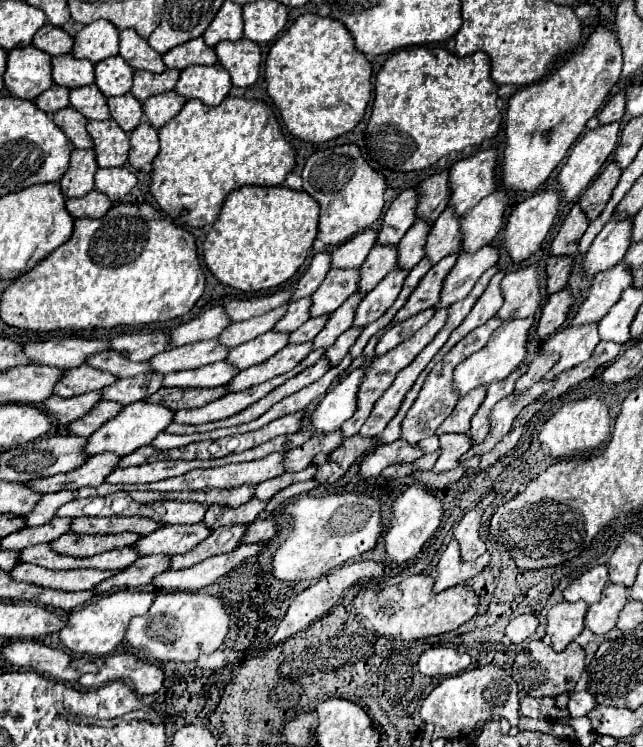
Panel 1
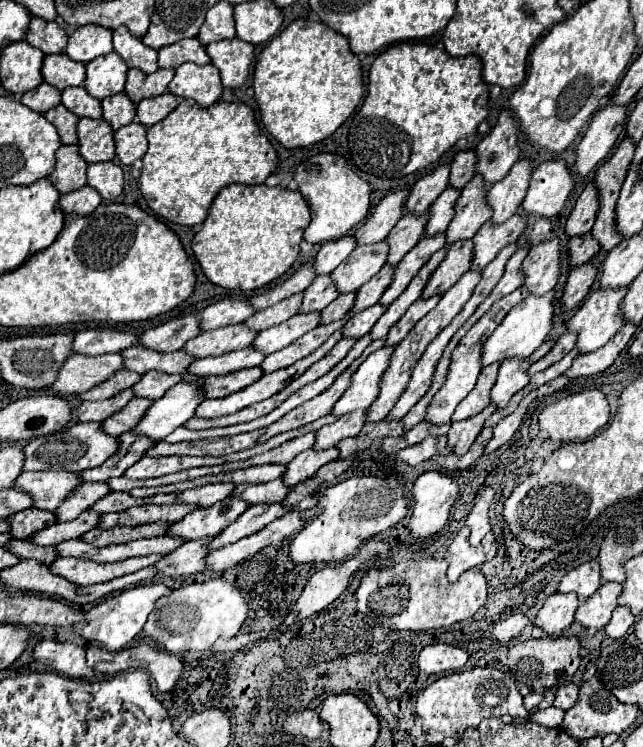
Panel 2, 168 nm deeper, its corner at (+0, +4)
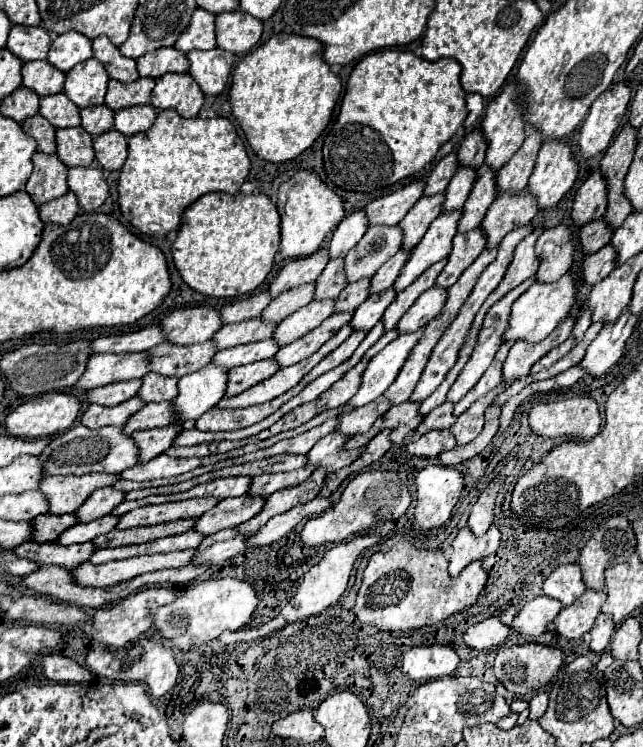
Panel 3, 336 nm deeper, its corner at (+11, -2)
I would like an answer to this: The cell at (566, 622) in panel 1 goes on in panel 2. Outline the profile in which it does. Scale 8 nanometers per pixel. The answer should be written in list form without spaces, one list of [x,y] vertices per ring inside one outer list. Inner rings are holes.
[[[552,594],[546,598],[534,624],[542,628],[548,636],[556,636],[574,622],[576,610],[578,610],[578,596]]]

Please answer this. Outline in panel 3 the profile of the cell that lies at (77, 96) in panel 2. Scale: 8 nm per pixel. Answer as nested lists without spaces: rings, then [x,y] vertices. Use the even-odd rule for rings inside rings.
[[[63,92],[55,96],[43,96],[39,100],[39,112],[55,128],[73,128],[81,124],[79,108]]]

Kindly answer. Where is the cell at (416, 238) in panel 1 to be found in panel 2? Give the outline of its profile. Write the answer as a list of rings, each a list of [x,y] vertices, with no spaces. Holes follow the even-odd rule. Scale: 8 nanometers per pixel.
[[[446,188],[438,196],[438,200],[428,210],[428,222],[426,222],[422,236],[436,236],[446,230],[446,226],[450,224],[450,220],[454,216],[454,202],[458,196],[460,196],[460,192],[454,188]]]

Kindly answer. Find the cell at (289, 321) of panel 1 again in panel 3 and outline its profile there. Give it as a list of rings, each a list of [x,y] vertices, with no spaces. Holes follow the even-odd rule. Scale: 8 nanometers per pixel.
[[[331,258],[329,264],[325,266],[323,274],[317,278],[315,300],[325,300],[325,298],[335,300],[347,284],[349,284],[349,280],[345,278],[343,258]]]

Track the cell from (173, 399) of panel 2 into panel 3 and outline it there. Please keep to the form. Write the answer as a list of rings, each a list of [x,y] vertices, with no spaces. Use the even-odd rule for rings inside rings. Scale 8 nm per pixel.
[[[205,366],[193,374],[185,374],[181,380],[179,380],[179,396],[175,398],[175,408],[177,408],[177,416],[179,416],[179,422],[175,424],[181,424],[185,420],[197,420],[201,414],[205,414],[207,410],[211,410],[213,406],[219,404],[219,400],[225,396],[225,374],[229,374],[229,370],[223,370],[223,366]]]

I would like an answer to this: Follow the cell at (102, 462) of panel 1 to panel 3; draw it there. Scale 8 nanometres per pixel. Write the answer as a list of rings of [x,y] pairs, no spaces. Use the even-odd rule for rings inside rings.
[[[165,426],[165,428],[153,428],[153,430],[141,430],[133,434],[133,440],[137,442],[141,450],[141,462],[149,462],[157,456],[161,456],[167,448],[171,448],[173,440],[179,436],[183,426]]]

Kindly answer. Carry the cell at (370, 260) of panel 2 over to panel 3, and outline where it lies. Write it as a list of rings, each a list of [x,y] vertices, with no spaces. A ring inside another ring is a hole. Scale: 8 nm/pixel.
[[[371,226],[355,248],[345,256],[345,274],[349,282],[373,276],[403,244],[403,230],[395,226]]]

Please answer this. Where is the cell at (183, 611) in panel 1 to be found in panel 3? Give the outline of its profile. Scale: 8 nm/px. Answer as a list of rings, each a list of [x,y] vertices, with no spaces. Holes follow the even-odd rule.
[[[221,578],[207,580],[189,586],[173,604],[161,606],[153,612],[153,626],[163,640],[171,640],[177,648],[189,650],[195,644],[215,640],[225,630],[239,630],[251,622],[255,608],[259,606],[257,590],[247,580]]]

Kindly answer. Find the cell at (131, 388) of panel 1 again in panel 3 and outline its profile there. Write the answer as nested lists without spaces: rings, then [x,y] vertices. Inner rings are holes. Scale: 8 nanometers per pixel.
[[[149,372],[143,378],[139,398],[145,402],[167,402],[177,398],[177,378],[165,378],[161,374]]]

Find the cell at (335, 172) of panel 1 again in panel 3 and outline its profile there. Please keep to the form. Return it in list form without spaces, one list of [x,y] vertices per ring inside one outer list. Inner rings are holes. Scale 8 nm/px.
[[[307,170],[297,172],[293,178],[279,186],[277,210],[281,216],[281,244],[279,244],[281,258],[311,256],[321,248],[325,238],[337,228],[337,224],[345,216],[343,200],[333,190],[329,190],[315,172]]]

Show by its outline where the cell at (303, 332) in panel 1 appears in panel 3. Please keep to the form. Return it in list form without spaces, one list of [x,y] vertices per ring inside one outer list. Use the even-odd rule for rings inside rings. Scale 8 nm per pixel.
[[[363,278],[363,280],[357,280],[353,284],[347,284],[347,288],[337,298],[335,312],[355,310],[357,306],[361,306],[369,298],[369,282],[371,282],[371,278]]]

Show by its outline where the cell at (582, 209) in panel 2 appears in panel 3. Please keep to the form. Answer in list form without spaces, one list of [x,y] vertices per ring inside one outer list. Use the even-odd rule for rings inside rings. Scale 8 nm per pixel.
[[[597,170],[579,188],[575,202],[573,202],[571,218],[577,226],[583,226],[591,220],[601,218],[605,210],[607,210],[607,182],[601,170]]]

